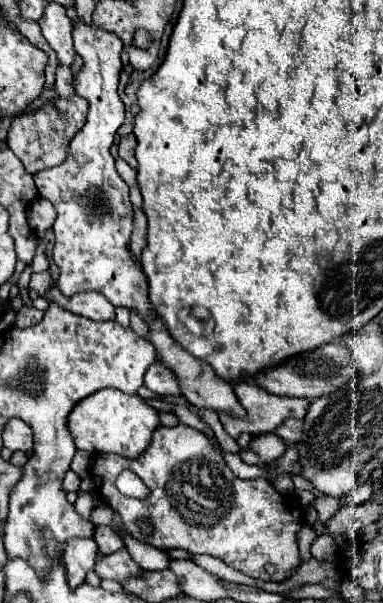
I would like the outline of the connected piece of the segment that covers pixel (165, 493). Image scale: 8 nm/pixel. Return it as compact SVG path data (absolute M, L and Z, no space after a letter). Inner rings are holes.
M179 422L177 426L171 426L171 428L159 426L155 430L151 444L147 446L147 452L143 452L143 456L137 456L135 460L115 456L115 454L97 454L93 458L93 470L91 470L97 494L121 514L125 528L131 532L133 538L141 542L147 542L161 550L183 548L193 554L207 554L213 558L221 558L227 566L255 580L283 582L299 566L297 530L305 523L301 506L294 506L291 509L283 500L283 496L265 478L255 478L255 480L237 478L223 462L221 452L209 442L211 440L207 438L207 434ZM121 470L131 470L143 480L143 484L149 488L147 498L143 500L129 498L117 490L115 478ZM141 520L153 526L151 534L139 528Z

